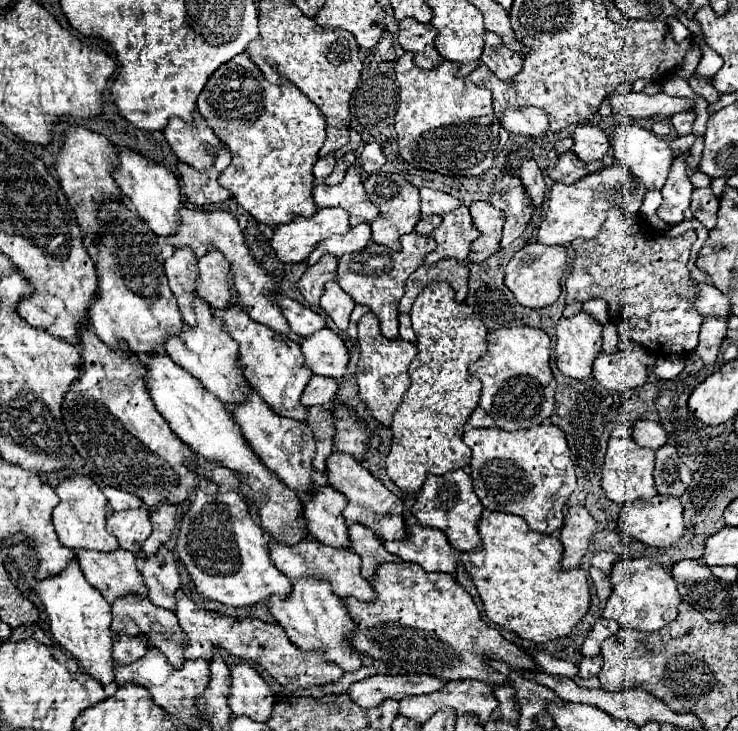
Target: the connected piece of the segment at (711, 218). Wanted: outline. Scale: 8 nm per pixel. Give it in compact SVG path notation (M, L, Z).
M699 188L699 190L693 190L691 210L693 210L695 220L699 220L707 230L711 230L711 228L715 228L715 224L717 224L719 198L713 194L711 188Z

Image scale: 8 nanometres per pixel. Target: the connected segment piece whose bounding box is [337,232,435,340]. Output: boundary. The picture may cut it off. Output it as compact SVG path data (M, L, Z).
M417 232L405 234L403 236L403 248L399 252L391 250L389 258L389 248L387 246L377 246L369 244L367 248L355 252L355 254L343 254L339 258L339 268L337 268L337 282L339 286L357 302L369 306L379 322L381 322L381 332L385 338L393 340L399 336L399 322L397 322L397 306L403 296L405 282L409 274L413 274L425 260L425 256L435 248L435 240L431 236L421 236Z

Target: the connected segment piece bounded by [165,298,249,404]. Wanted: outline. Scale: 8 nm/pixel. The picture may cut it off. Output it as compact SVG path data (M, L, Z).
M195 298L193 308L199 324L195 328L185 326L181 336L171 336L165 344L165 352L171 356L171 360L175 360L175 364L191 372L191 376L195 376L203 384L203 388L207 388L207 392L217 396L217 400L221 400L223 404L245 402L247 394L243 394L241 388L247 386L249 382L243 374L243 366L239 366L239 344L229 336L229 332L225 330L225 324L213 318L207 302L203 302L201 298Z

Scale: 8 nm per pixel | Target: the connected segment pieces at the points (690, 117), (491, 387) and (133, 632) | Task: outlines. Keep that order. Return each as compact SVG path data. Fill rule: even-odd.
M691 110L691 112L681 112L679 116L673 116L673 118L671 118L671 126L673 126L673 130L677 132L677 136L687 136L687 134L691 134L691 128L693 128L695 118L697 118L695 110Z
M517 326L517 328L501 328L501 330L487 334L487 354L481 356L477 362L473 362L469 366L469 372L473 376L477 376L483 384L479 406L487 410L487 414L495 420L497 428L501 428L501 430L533 428L551 416L555 378L549 368L549 354L551 354L551 340L539 328Z
M123 596L119 598L113 606L113 624L111 630L119 632L119 634L127 634L127 636L145 636L147 638L147 646L151 648L159 648L167 660L173 664L173 668L183 668L183 630L179 628L179 620L175 620L175 614L163 608L157 608L149 602L149 598L141 598L141 596Z

